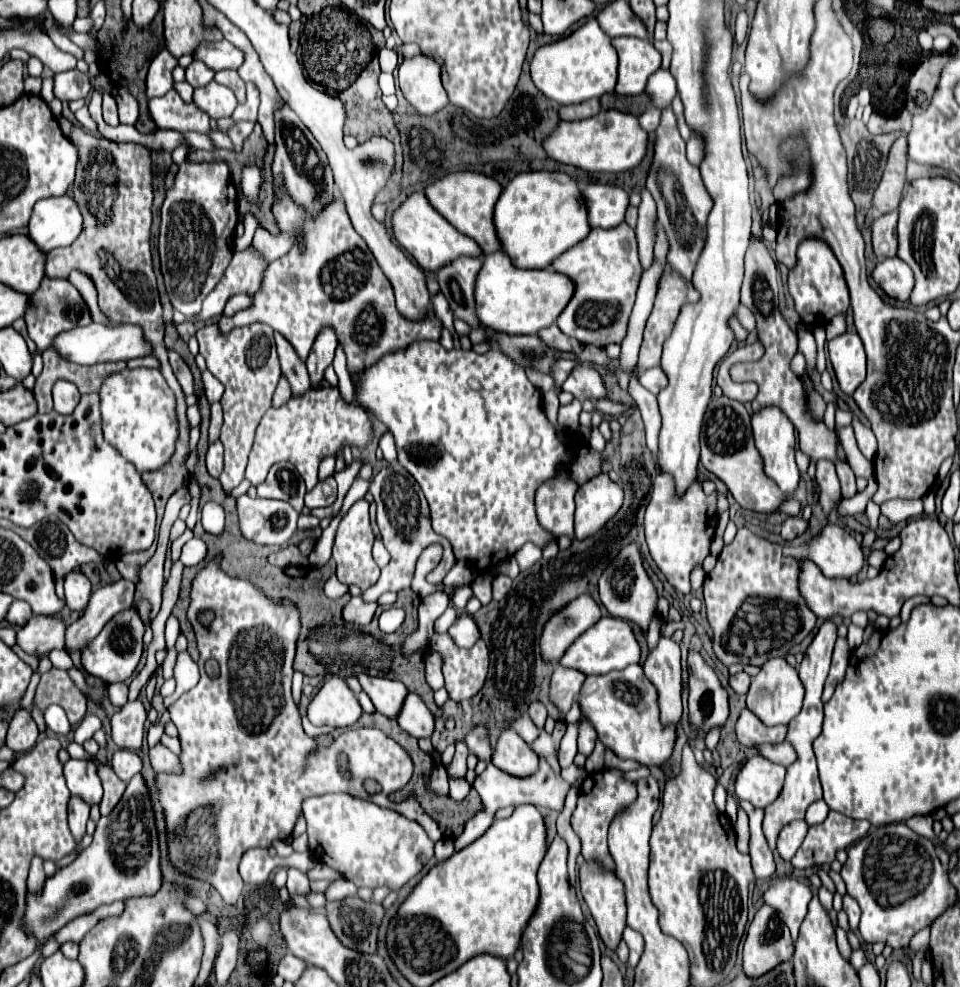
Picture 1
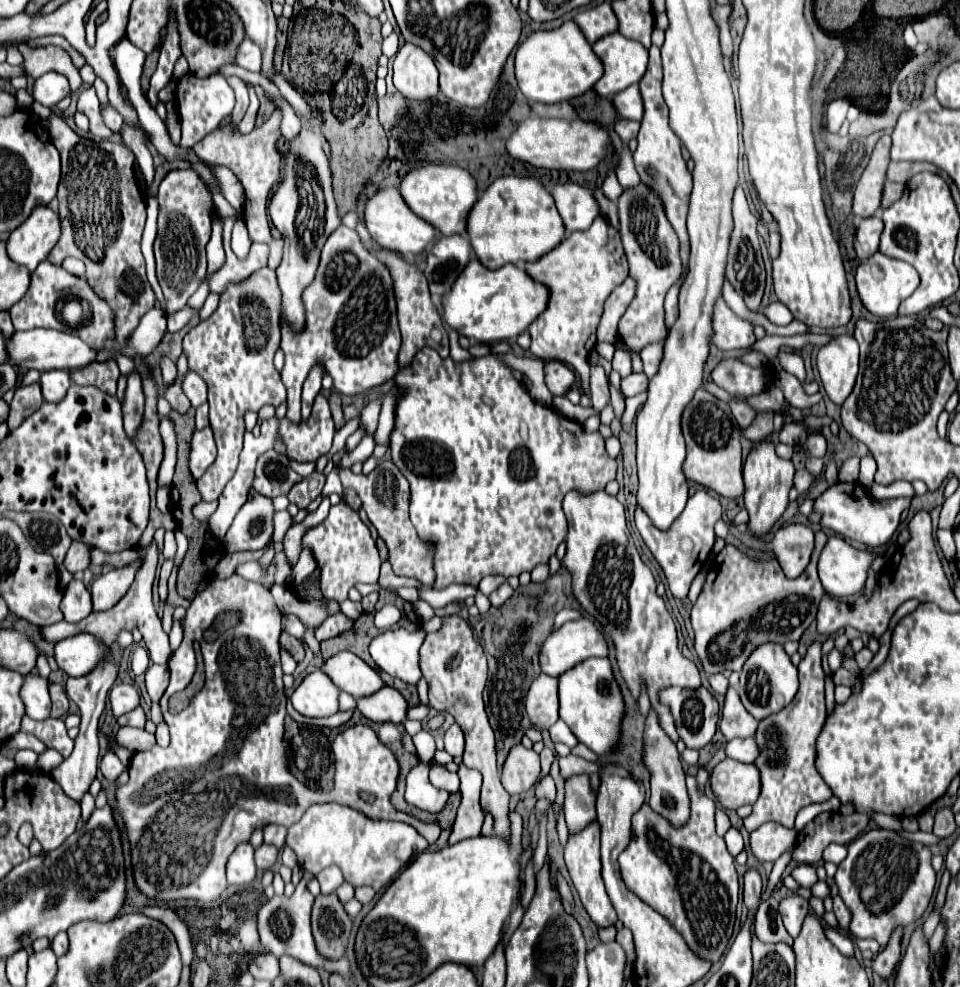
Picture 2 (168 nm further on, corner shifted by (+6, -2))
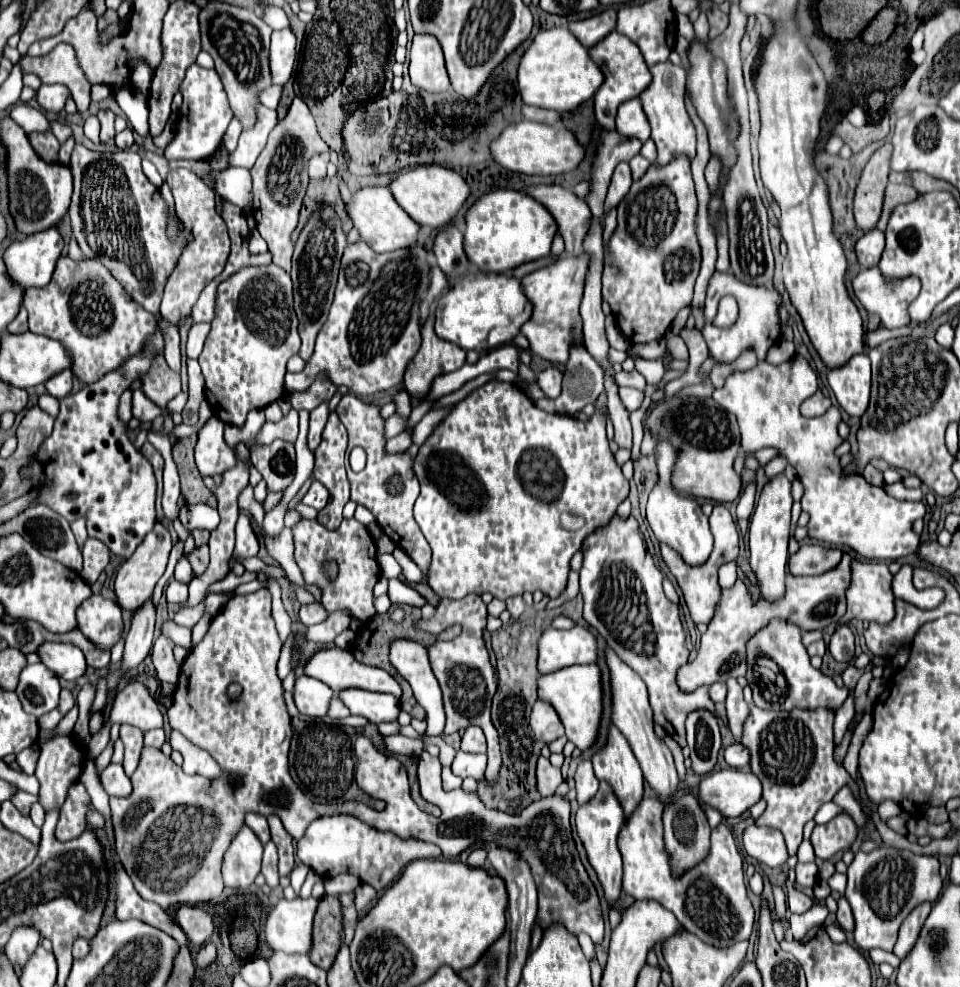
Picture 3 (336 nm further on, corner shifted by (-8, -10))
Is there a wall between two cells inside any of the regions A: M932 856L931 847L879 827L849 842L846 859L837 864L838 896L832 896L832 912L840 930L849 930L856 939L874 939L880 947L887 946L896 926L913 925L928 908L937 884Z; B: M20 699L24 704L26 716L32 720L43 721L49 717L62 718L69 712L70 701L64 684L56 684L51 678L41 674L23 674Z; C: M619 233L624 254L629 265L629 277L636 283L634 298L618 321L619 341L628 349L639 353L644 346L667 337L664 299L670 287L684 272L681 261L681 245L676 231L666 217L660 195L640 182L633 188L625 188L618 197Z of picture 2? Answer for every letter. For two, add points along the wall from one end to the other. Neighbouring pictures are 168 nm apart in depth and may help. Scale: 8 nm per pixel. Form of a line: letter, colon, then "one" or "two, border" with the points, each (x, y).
A: two, border (839, 894), (843, 904), (850, 913), (849, 929)
B: two, border (52, 681), (48, 686), (50, 716)
C: one

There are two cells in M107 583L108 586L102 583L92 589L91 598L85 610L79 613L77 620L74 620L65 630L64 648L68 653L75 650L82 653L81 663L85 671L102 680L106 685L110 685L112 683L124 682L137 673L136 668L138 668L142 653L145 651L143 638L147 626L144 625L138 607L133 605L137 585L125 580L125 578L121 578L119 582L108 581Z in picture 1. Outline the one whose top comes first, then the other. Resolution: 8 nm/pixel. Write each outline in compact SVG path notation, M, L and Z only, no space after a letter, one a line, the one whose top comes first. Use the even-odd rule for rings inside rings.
M121 578L119 582L108 581L107 583L108 586L102 583L98 587L92 589L91 598L85 610L79 613L77 620L74 620L65 630L64 648L66 652L70 653L77 650L81 653L86 650L90 641L95 640L98 633L102 631L109 620L113 619L114 615L117 615L121 610L133 605L137 585L125 580L125 578Z
M135 605L121 610L109 620L95 640L91 640L88 648L81 655L81 663L85 671L105 682L106 685L124 682L137 673L138 664L145 651L144 632L146 632L143 618Z

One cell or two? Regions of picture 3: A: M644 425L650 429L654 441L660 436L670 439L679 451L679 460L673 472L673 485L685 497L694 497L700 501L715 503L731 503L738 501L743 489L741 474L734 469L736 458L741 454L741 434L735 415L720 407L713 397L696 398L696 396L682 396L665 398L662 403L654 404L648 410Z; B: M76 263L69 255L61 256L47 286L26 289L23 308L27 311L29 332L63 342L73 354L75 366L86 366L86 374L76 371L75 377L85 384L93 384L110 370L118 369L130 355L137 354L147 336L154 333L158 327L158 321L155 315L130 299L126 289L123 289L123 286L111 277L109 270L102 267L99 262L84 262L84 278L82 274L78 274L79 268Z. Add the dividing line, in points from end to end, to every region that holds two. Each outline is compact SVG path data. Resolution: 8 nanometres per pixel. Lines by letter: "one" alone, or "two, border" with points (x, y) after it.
A: one
B: one

